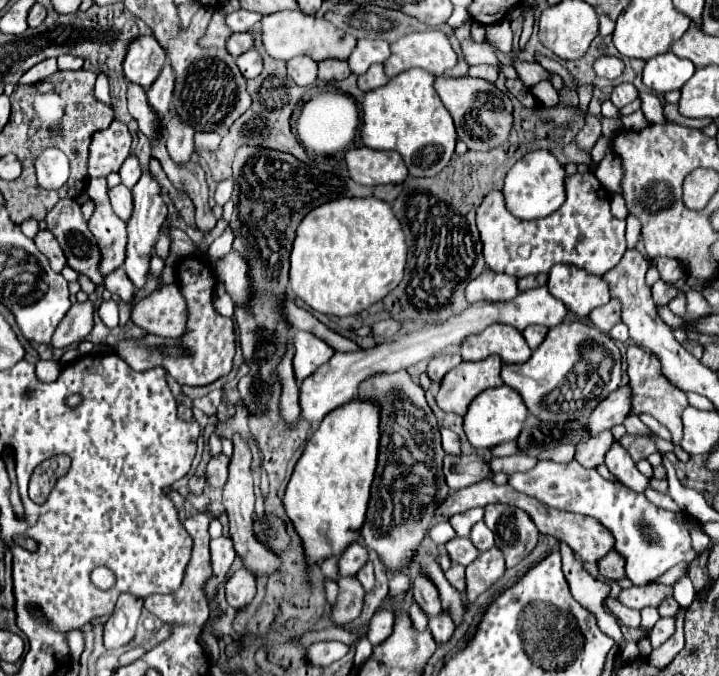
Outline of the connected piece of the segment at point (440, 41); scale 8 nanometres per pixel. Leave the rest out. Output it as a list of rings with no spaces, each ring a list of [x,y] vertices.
[[[436,29],[410,33],[392,43],[390,51],[392,55],[384,61],[384,73],[388,77],[396,77],[410,67],[420,67],[438,77],[444,75],[446,69],[452,69],[458,59],[448,43],[448,37]]]

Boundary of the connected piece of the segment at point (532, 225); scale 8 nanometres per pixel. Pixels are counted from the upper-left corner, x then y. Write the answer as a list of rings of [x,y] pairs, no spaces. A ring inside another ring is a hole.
[[[576,173],[566,177],[566,201],[556,211],[540,221],[520,221],[510,211],[506,211],[500,191],[492,191],[478,207],[476,223],[480,229],[480,239],[484,243],[486,265],[492,271],[516,275],[518,279],[526,275],[548,273],[556,263],[568,263],[590,275],[602,277],[606,271],[614,269],[622,255],[626,253],[624,229],[626,221],[616,219],[610,213],[610,199],[606,189],[594,177],[594,173]]]

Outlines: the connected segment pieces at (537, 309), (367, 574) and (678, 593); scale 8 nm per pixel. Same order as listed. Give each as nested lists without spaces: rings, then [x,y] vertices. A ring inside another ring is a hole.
[[[536,287],[530,291],[518,293],[518,297],[512,299],[510,303],[474,303],[462,315],[456,315],[456,317],[452,317],[444,323],[438,323],[438,325],[426,325],[424,329],[408,333],[408,335],[404,335],[392,343],[380,343],[372,349],[362,349],[356,353],[336,353],[328,363],[318,367],[318,371],[314,371],[314,375],[306,377],[300,383],[302,419],[306,419],[308,423],[320,423],[322,417],[328,415],[328,411],[352,401],[358,395],[360,381],[364,381],[368,375],[400,371],[400,369],[406,369],[418,361],[430,359],[432,355],[436,355],[444,347],[460,345],[468,335],[480,333],[484,327],[488,327],[492,323],[506,323],[506,325],[516,327],[518,331],[524,331],[528,325],[554,327],[554,325],[562,323],[566,313],[568,311],[566,311],[564,303],[560,299],[552,297],[548,287]]]
[[[368,561],[358,573],[356,573],[356,579],[362,583],[364,591],[370,593],[372,587],[374,587],[374,569],[372,569],[372,561]]]
[[[684,573],[684,575],[672,585],[672,591],[674,591],[672,597],[678,601],[680,607],[690,607],[690,603],[692,603],[694,597],[696,597],[696,589],[694,589],[688,573]]]

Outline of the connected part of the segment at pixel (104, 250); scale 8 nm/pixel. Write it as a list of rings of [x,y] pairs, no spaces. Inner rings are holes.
[[[90,178],[86,191],[96,205],[88,221],[88,229],[98,241],[100,273],[108,275],[110,271],[122,265],[124,247],[126,247],[126,223],[118,219],[112,211],[106,178]]]

